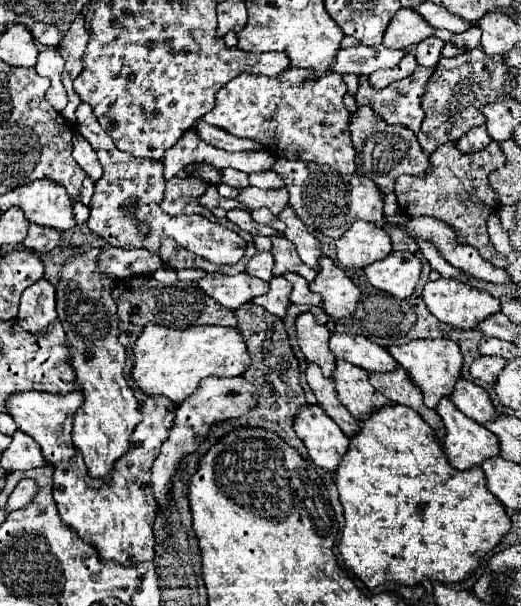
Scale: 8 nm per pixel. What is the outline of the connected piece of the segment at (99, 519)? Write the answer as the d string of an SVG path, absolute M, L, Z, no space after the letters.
M141 394L139 400L143 420L131 434L131 446L127 454L115 462L107 480L89 478L79 452L75 452L71 460L53 466L53 498L57 502L61 520L67 526L73 526L83 540L91 542L101 558L127 566L151 560L155 556L151 522L157 514L157 504L151 492L151 464L167 440L177 406L169 398L151 398L147 394Z

